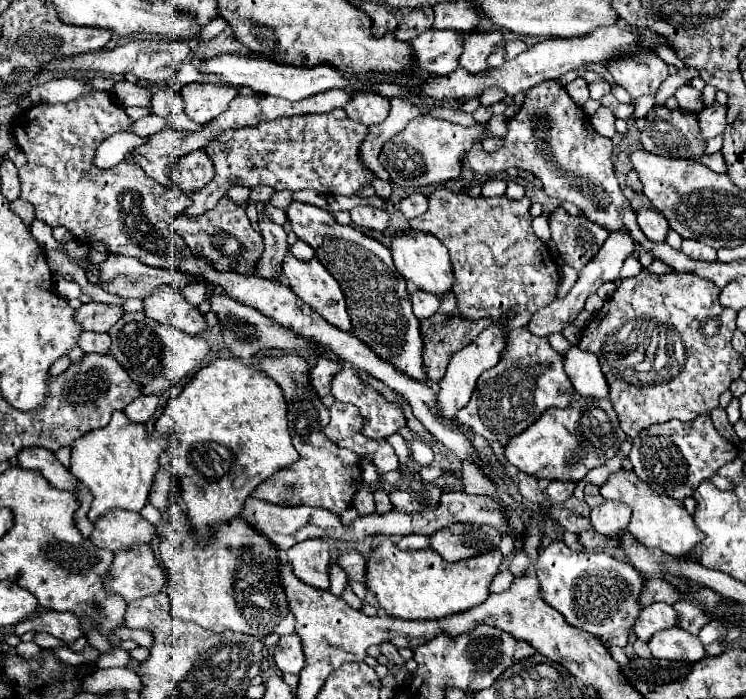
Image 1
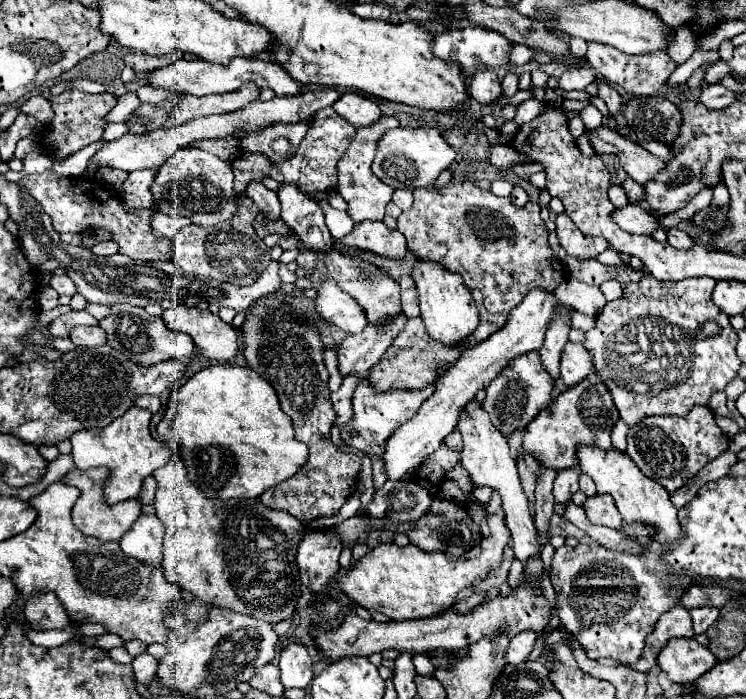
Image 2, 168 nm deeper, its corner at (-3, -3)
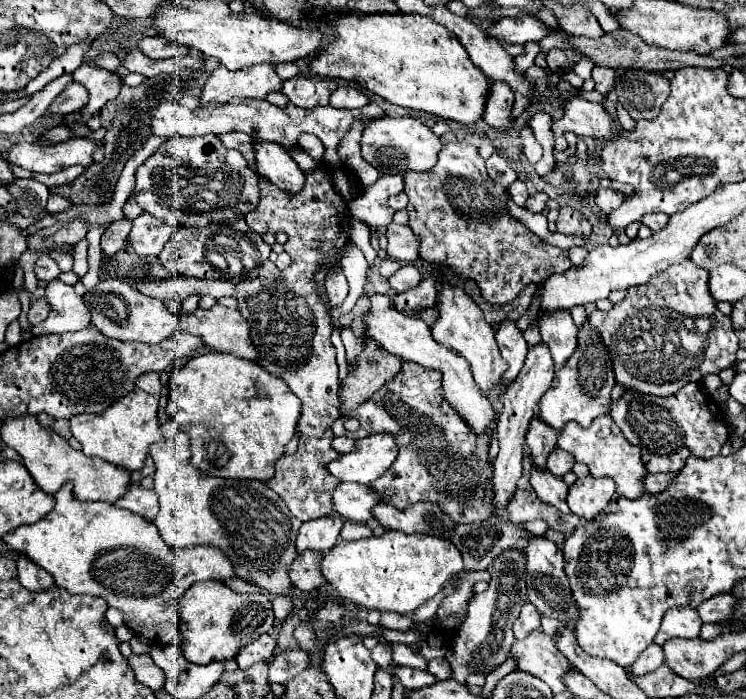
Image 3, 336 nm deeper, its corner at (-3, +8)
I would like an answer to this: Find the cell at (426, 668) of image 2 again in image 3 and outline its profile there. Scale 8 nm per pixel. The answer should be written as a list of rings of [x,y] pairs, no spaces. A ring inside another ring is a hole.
[[[431,659],[427,669],[437,677],[437,679],[447,679],[449,675],[449,663],[445,659]]]

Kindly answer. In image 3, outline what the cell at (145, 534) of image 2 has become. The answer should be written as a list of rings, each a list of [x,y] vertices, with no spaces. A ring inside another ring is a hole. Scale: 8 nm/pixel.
[[[135,483],[129,485],[127,495],[121,497],[115,505],[121,507],[121,509],[131,511],[131,513],[135,513],[135,515],[141,515],[141,517],[145,517],[145,519],[149,519],[149,521],[151,521],[151,519],[155,517],[155,513],[159,511],[159,503],[157,503],[155,493],[143,489],[141,485],[135,485]]]

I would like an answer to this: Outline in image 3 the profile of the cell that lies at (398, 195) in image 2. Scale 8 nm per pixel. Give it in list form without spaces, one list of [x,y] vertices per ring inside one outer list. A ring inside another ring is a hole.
[[[383,175],[361,197],[357,197],[355,201],[349,201],[347,207],[355,219],[361,219],[371,227],[387,227],[395,213],[387,205],[387,199],[389,195],[399,195],[399,193],[403,193],[403,177]]]

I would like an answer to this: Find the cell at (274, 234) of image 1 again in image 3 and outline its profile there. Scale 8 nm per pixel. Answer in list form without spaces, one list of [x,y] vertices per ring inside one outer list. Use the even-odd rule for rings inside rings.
[[[225,133],[219,139],[223,141],[223,145],[227,149],[239,151],[247,159],[247,165],[251,165],[251,169],[255,169],[255,147],[247,133]]]

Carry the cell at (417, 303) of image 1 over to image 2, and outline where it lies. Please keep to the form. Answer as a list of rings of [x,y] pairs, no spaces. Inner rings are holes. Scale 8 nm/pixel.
[[[415,288],[401,290],[401,310],[403,310],[409,318],[419,316],[419,296],[417,296],[417,290],[415,290]]]

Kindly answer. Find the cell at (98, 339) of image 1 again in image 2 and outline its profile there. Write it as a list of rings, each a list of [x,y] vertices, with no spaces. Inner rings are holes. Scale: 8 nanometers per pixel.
[[[75,326],[69,332],[69,338],[75,346],[101,346],[101,344],[105,344],[105,332],[99,326]]]

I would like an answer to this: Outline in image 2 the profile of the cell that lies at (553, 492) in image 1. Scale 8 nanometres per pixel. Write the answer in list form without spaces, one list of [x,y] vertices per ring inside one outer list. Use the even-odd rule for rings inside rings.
[[[565,468],[557,472],[555,484],[553,484],[553,496],[559,504],[569,502],[571,496],[579,490],[577,478],[579,478],[579,468]]]

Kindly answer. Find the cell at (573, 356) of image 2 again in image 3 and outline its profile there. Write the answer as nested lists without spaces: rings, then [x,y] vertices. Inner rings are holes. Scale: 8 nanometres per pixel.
[[[555,311],[555,313],[545,313],[539,319],[541,327],[541,337],[549,345],[555,367],[563,367],[571,353],[575,353],[577,347],[577,331],[579,327],[573,323],[569,311]]]

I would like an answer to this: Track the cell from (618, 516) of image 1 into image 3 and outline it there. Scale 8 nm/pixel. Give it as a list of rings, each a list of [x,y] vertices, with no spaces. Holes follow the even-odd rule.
[[[589,475],[577,479],[577,483],[569,487],[567,505],[575,515],[583,517],[585,521],[593,521],[595,517],[605,513],[613,495],[615,495],[615,481],[611,481],[609,477],[595,479]]]

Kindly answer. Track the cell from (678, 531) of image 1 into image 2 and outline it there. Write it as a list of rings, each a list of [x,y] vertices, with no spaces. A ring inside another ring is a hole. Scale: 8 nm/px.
[[[579,446],[577,460],[579,460],[581,472],[593,478],[597,492],[613,496],[617,510],[627,524],[643,522],[643,524],[651,524],[659,528],[657,542],[675,542],[683,538],[683,532],[677,522],[677,508],[671,504],[669,492],[661,484],[655,484],[655,480],[647,478],[625,452],[617,448],[603,450],[597,446]]]

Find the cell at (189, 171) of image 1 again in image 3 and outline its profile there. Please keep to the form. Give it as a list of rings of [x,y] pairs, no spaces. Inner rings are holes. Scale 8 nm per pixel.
[[[217,135],[171,137],[137,169],[135,199],[145,211],[149,211],[155,217],[165,219],[169,225],[207,227],[209,223],[233,221],[253,211],[259,201],[259,181],[255,177],[255,171],[247,167],[241,153],[225,149]]]

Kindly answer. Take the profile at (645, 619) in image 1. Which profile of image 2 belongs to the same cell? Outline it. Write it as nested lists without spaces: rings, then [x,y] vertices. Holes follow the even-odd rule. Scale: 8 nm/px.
[[[671,608],[671,612],[665,612],[659,618],[659,624],[655,626],[655,632],[647,638],[647,648],[641,654],[641,660],[635,664],[635,670],[647,672],[655,666],[657,662],[657,654],[661,652],[663,644],[667,644],[667,640],[671,638],[693,638],[693,624],[691,624],[691,616],[685,608]]]

